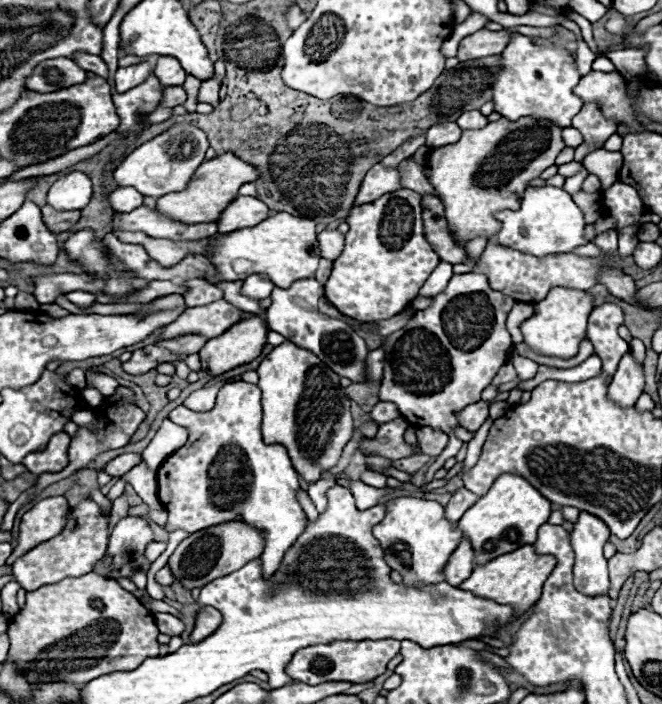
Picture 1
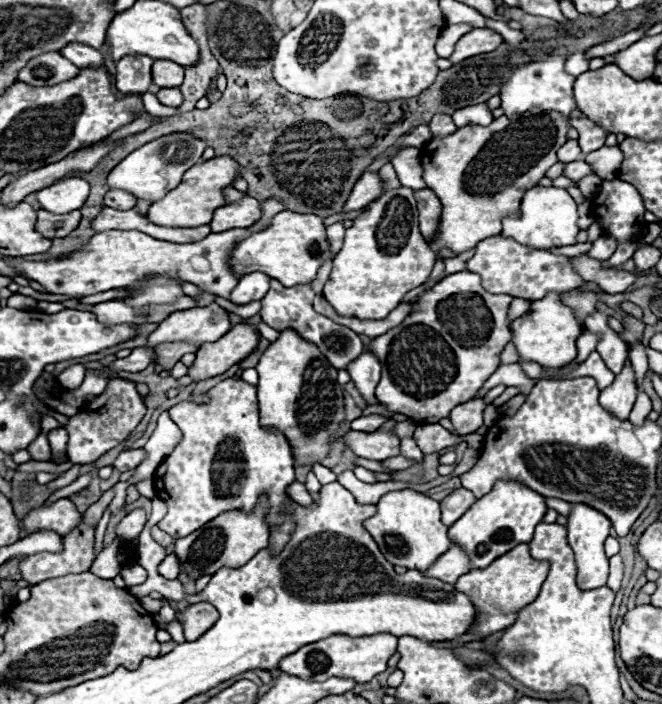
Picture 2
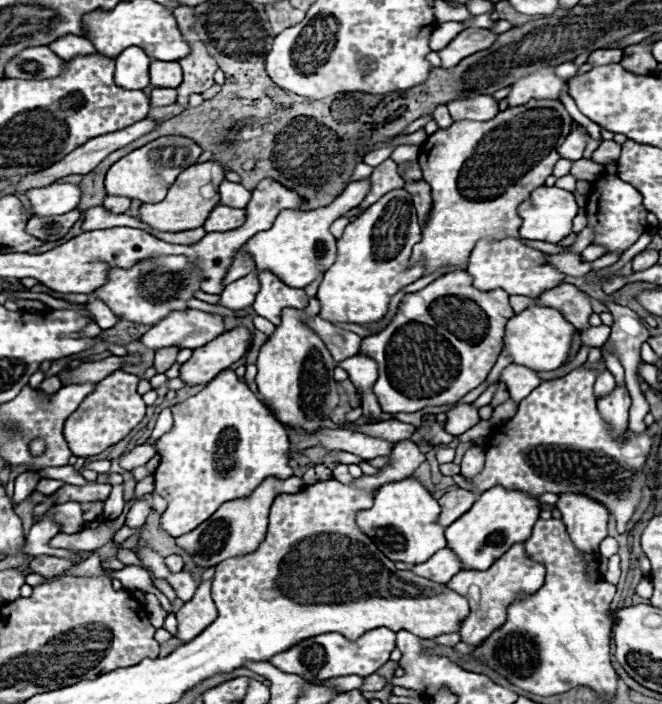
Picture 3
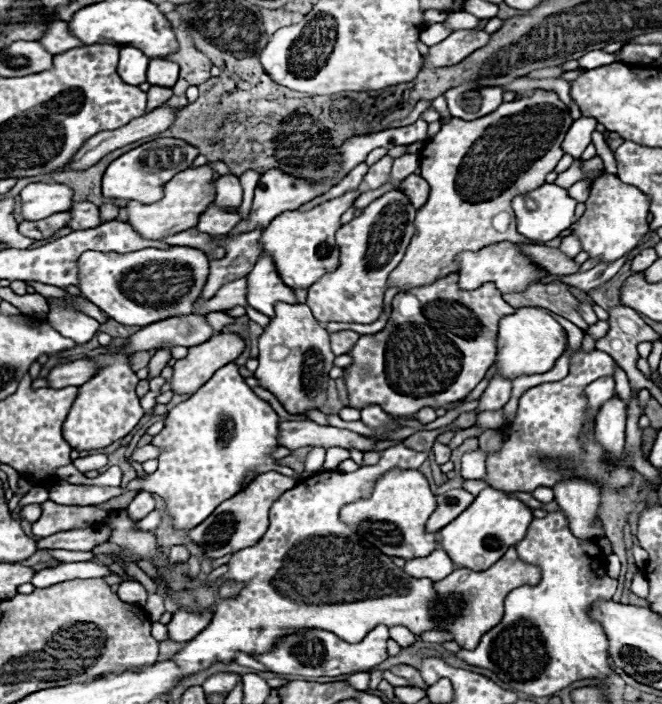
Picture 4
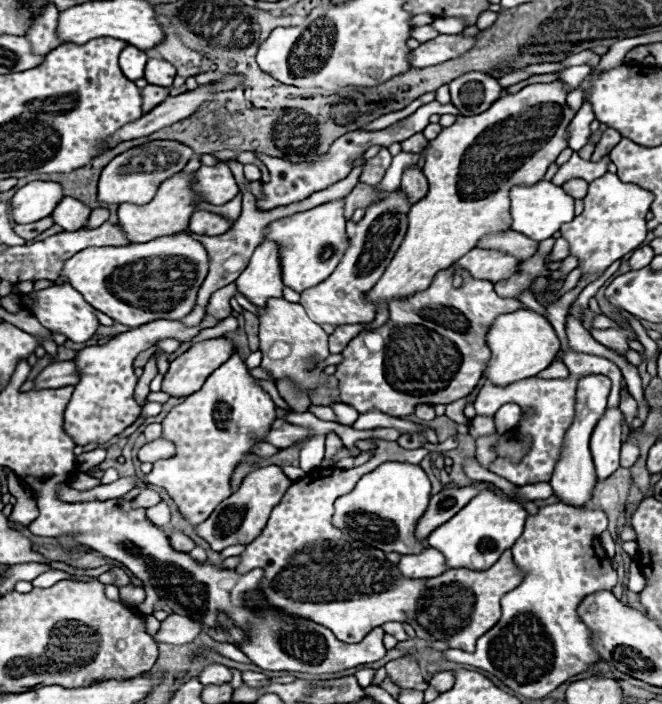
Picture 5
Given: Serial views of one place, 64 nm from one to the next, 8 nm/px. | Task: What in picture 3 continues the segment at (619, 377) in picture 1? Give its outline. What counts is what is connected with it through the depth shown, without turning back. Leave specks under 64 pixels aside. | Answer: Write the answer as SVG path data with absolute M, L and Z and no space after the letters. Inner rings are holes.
M614 388L608 396L598 400L598 410L604 414L602 418L612 424L612 432L616 438L624 436L624 428L628 426L628 410L630 410L632 398L626 388Z

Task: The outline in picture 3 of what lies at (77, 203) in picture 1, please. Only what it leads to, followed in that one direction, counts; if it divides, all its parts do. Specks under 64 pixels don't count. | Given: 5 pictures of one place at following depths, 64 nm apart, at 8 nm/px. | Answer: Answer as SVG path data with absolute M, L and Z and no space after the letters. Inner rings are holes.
M50 184L44 188L32 188L26 192L32 204L34 216L60 216L76 210L82 198L82 188L78 184Z

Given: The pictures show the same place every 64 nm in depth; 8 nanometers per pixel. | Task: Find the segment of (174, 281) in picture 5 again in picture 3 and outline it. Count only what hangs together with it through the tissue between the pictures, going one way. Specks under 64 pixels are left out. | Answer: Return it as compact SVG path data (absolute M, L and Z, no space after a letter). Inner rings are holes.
M184 256L168 258L148 258L138 262L130 270L110 270L108 282L94 292L104 300L122 320L138 324L156 324L172 310L186 310L186 302L192 298L192 292L198 290L198 278L192 274L192 266Z

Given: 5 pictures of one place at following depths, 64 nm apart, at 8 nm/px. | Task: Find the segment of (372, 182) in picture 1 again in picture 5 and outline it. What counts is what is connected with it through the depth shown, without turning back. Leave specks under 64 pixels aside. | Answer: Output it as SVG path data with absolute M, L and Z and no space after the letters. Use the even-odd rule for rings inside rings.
M344 200L326 202L312 210L298 212L268 224L266 238L280 246L280 268L284 274L284 284L288 288L302 292L306 288L320 284L336 270L348 246L344 240L344 226Z

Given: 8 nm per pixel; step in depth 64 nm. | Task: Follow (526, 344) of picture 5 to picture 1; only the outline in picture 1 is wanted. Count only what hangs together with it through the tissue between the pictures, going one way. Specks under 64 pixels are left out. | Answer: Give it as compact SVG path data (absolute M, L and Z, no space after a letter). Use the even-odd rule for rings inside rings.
M556 288L550 294L534 304L534 316L522 324L524 344L528 344L534 352L544 356L558 356L558 358L572 358L578 354L580 342L586 338L588 330L588 314L596 308L594 296L584 290L564 290Z

